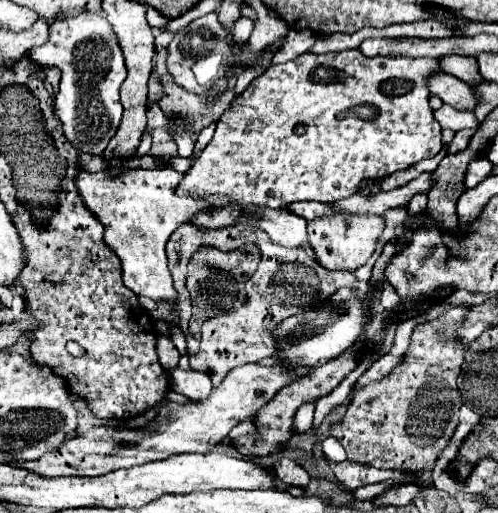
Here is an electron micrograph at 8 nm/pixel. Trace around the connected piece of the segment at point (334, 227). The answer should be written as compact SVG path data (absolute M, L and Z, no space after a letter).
M332 214L324 218L314 218L308 222L308 240L314 250L316 262L326 270L356 270L368 262L378 238L384 230L384 216L342 216Z

